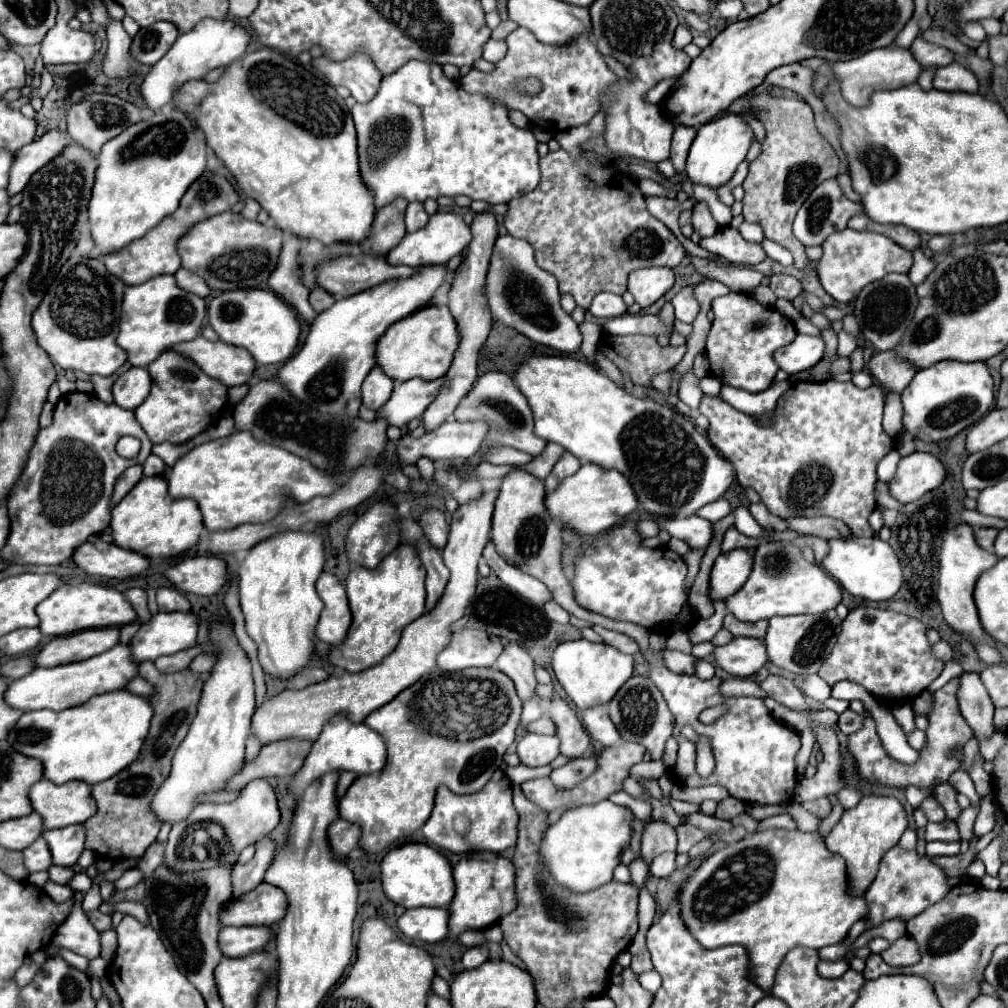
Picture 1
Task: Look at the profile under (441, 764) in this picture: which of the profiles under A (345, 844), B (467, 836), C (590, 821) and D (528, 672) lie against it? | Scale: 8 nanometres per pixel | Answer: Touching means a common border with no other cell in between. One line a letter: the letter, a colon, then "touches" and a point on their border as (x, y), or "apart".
A: touches (354, 823)
B: touches (460, 793)
C: apart
D: touches (511, 682)

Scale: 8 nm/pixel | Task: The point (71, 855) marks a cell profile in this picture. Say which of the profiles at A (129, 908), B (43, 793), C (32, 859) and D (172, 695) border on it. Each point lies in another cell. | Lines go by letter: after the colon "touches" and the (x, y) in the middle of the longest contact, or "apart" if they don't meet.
A: apart
B: touches (62, 827)
C: touches (47, 849)
D: touches (83, 835)

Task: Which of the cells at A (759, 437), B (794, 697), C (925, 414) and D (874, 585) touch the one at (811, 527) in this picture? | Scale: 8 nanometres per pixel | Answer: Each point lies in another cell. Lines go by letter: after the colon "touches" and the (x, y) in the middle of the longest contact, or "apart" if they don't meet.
A: touches (827, 516)
B: apart
C: apart
D: touches (840, 538)

